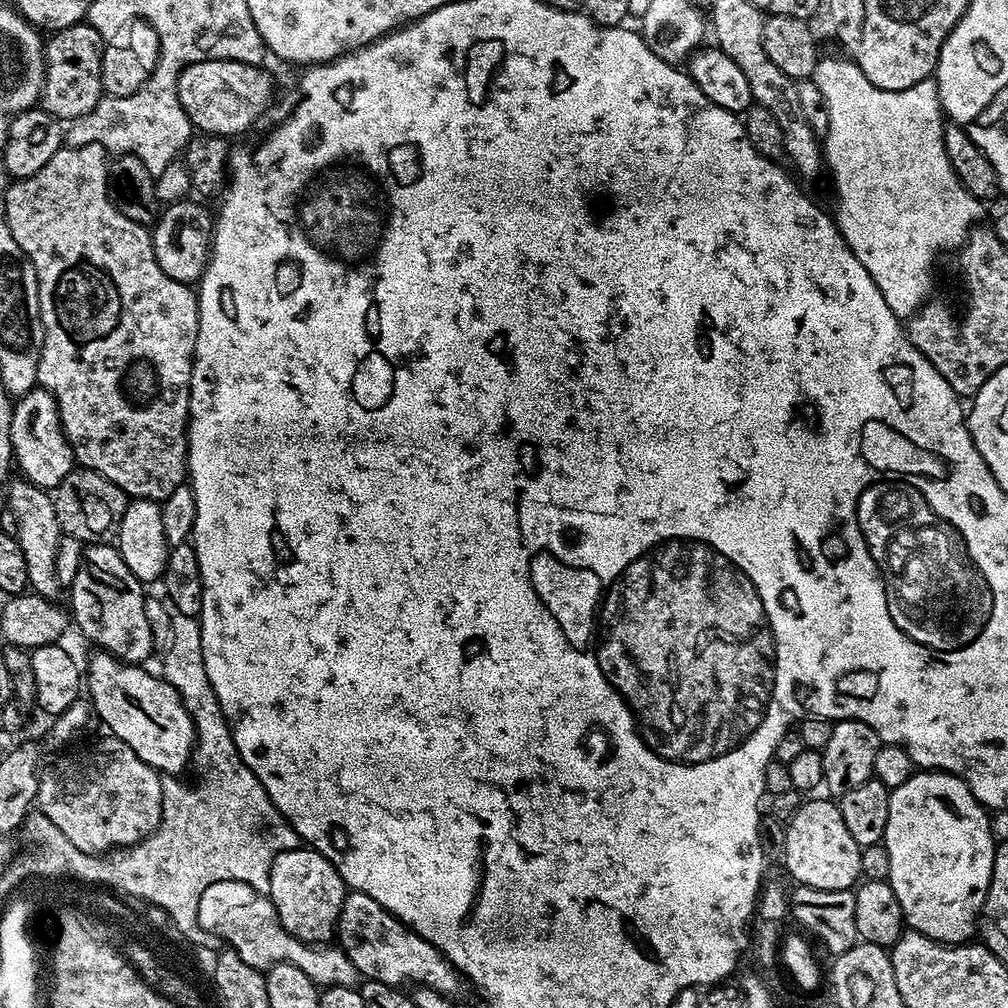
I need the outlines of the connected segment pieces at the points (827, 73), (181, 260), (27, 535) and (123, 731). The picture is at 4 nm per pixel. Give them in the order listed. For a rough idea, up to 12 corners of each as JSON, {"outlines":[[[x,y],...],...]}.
{"outlines":[[[817,59],[834,219],[910,318],[977,223],[935,83]],[[167,205],[151,229],[158,266],[192,286],[212,251],[214,216]],[[23,478],[6,489],[31,591],[59,597],[62,533],[52,496]],[[107,650],[86,696],[107,731],[161,774],[189,767],[196,728],[147,667]]]}

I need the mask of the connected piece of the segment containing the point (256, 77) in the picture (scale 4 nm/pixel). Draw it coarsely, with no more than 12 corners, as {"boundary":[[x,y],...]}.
{"boundary":[[203,60],[176,93],[197,133],[233,138],[271,106],[252,62]]}

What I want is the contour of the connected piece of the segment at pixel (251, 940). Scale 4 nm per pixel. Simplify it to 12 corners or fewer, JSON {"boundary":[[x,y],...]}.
{"boundary":[[257,898],[226,915],[227,947],[267,970],[293,964],[317,986],[353,987],[339,946],[307,944]]}

